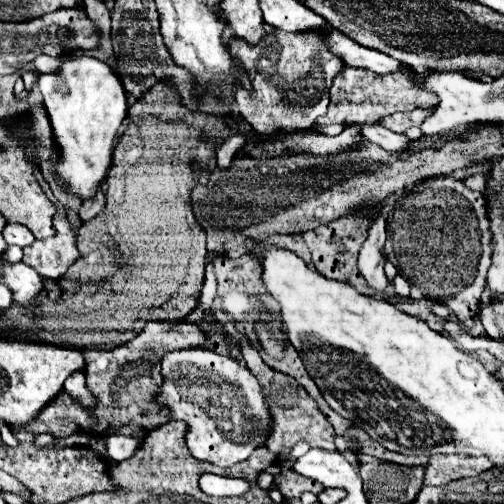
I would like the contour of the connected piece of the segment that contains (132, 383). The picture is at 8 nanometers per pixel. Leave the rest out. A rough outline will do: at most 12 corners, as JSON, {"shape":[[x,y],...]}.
{"shape":[[148,321],[120,347],[84,349],[82,407],[66,389],[14,429],[68,437],[146,433],[160,357],[208,347],[196,323]]}

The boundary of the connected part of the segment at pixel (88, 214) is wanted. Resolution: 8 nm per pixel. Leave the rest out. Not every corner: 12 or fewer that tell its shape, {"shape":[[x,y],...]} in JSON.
{"shape":[[102,191],[80,205],[82,221],[96,217],[106,205]]}

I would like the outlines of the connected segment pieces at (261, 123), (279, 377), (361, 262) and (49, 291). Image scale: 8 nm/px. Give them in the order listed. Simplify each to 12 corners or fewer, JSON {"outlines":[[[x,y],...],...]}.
{"outlines":[[[320,33],[230,37],[256,133],[310,129],[344,67]],[[246,337],[240,349],[260,381],[278,457],[306,439],[336,449],[334,427],[294,377],[268,367]],[[386,221],[370,227],[358,257],[368,285],[388,285],[384,241]],[[42,277],[42,287],[50,301],[60,299],[60,285]]]}

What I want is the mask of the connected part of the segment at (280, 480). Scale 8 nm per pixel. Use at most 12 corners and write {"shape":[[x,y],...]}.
{"shape":[[282,467],[274,475],[278,491],[286,499],[300,497],[304,491],[320,493],[324,487],[310,477]]}

